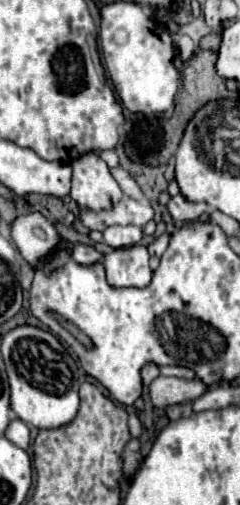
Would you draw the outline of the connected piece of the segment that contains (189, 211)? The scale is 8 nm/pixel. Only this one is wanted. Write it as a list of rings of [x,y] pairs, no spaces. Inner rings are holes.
[[[177,195],[177,199],[171,199],[167,203],[167,211],[179,223],[183,223],[183,221],[197,221],[207,211],[207,203],[191,203],[185,197]]]

